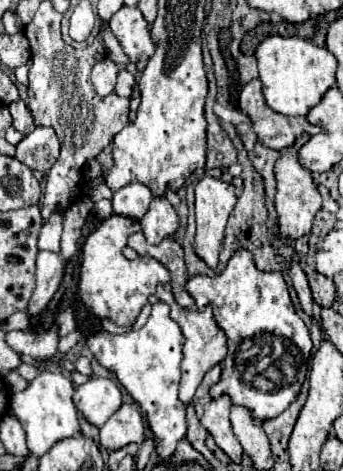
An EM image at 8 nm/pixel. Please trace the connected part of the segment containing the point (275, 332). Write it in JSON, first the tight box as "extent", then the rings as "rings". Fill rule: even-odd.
{"extent":[186,249,312,421],"rings":[[[240,249],[234,253],[234,257],[228,261],[228,267],[218,277],[196,275],[186,283],[186,291],[192,295],[198,309],[204,309],[206,305],[212,307],[214,321],[226,333],[226,339],[228,339],[228,355],[222,361],[222,377],[210,389],[212,399],[218,399],[220,395],[228,395],[234,405],[248,407],[252,411],[252,417],[258,421],[278,417],[282,411],[286,411],[288,405],[300,393],[300,387],[304,383],[312,341],[310,341],[308,327],[292,307],[282,273],[258,271],[254,265],[252,253],[246,249]]]}

